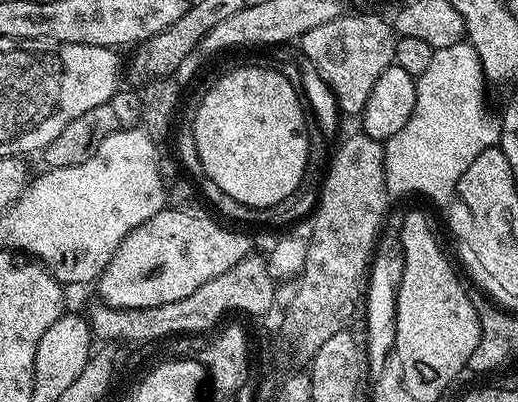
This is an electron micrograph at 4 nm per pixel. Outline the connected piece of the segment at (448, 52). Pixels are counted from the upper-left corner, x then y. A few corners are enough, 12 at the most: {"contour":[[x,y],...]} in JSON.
{"contour":[[469,41],[436,49],[385,139],[389,197],[449,205],[501,129]]}

